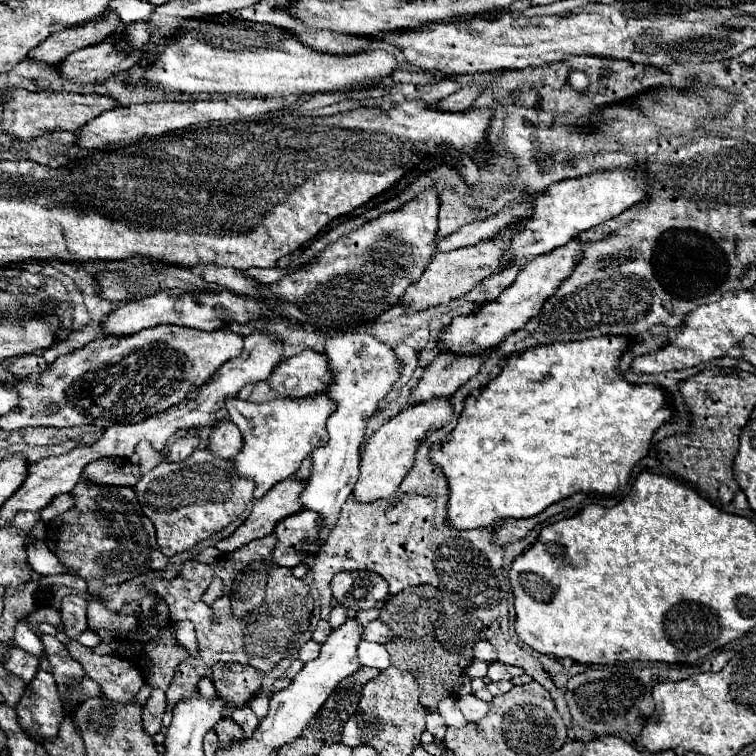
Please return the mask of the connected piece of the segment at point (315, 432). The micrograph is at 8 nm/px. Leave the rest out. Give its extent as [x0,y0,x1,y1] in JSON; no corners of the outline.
[226,393,334,499]

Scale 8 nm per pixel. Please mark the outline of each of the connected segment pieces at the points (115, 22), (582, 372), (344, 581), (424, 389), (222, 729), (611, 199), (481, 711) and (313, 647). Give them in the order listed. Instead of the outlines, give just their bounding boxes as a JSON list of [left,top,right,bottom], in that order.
[[30,11,122,65],[430,335,672,529],[330,571,388,613],[410,353,486,405],[214,719,242,745],[508,169,648,263],[458,695,488,721],[298,641,320,663]]

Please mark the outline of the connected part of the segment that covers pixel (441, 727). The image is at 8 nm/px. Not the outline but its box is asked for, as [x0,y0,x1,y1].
[426,711,446,739]

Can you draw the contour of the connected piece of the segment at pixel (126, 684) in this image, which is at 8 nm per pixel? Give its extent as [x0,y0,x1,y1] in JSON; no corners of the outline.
[66,639,144,703]

